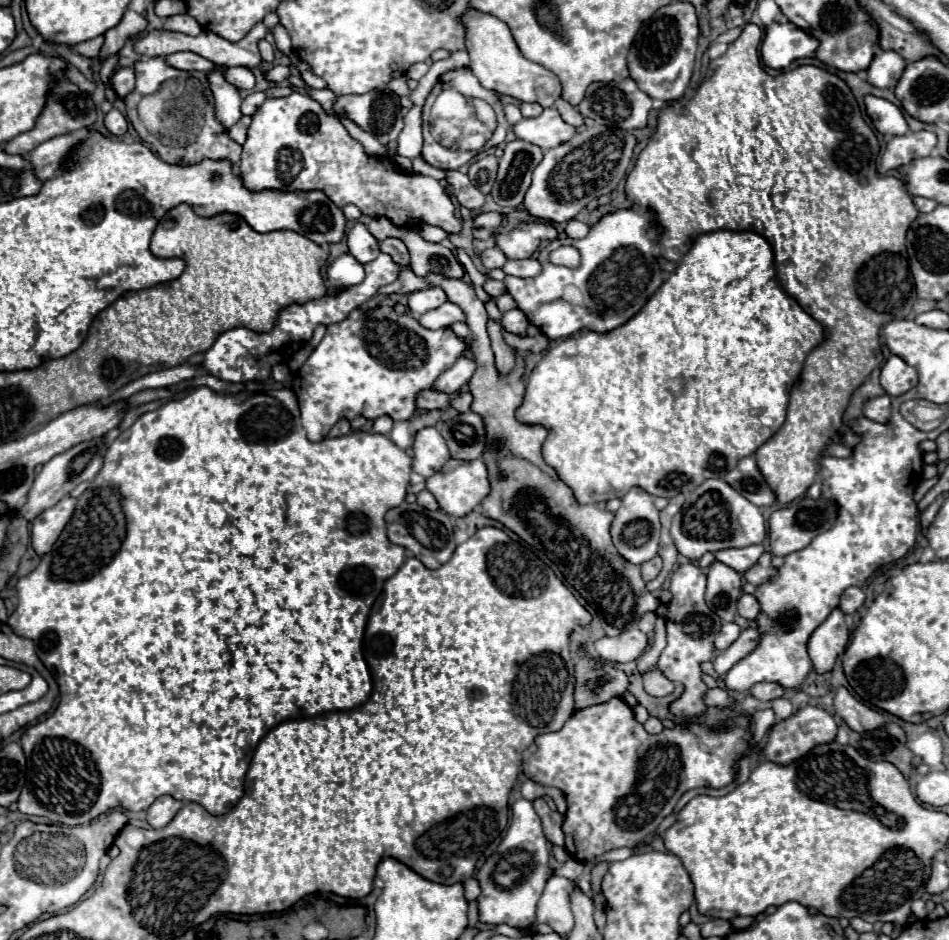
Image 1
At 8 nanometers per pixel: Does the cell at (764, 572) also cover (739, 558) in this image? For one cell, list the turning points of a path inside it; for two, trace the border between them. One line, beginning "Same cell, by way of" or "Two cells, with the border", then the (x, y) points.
Two cells, with the border (743, 576), (744, 573), (748, 572), (748, 569), (759, 564), (760, 557), (763, 557), (765, 552)

